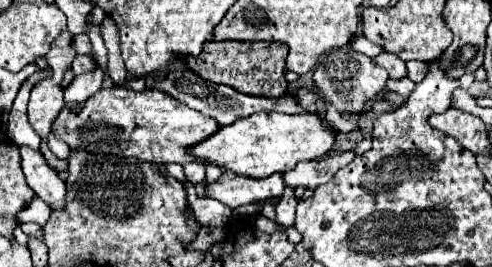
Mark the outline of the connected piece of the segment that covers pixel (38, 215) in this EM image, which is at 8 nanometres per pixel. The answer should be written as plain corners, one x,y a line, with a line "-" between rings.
33,199
31,205
27,209
23,209
21,213
17,213
19,223
37,223
37,225
45,225
49,221
49,207
41,201
41,199

